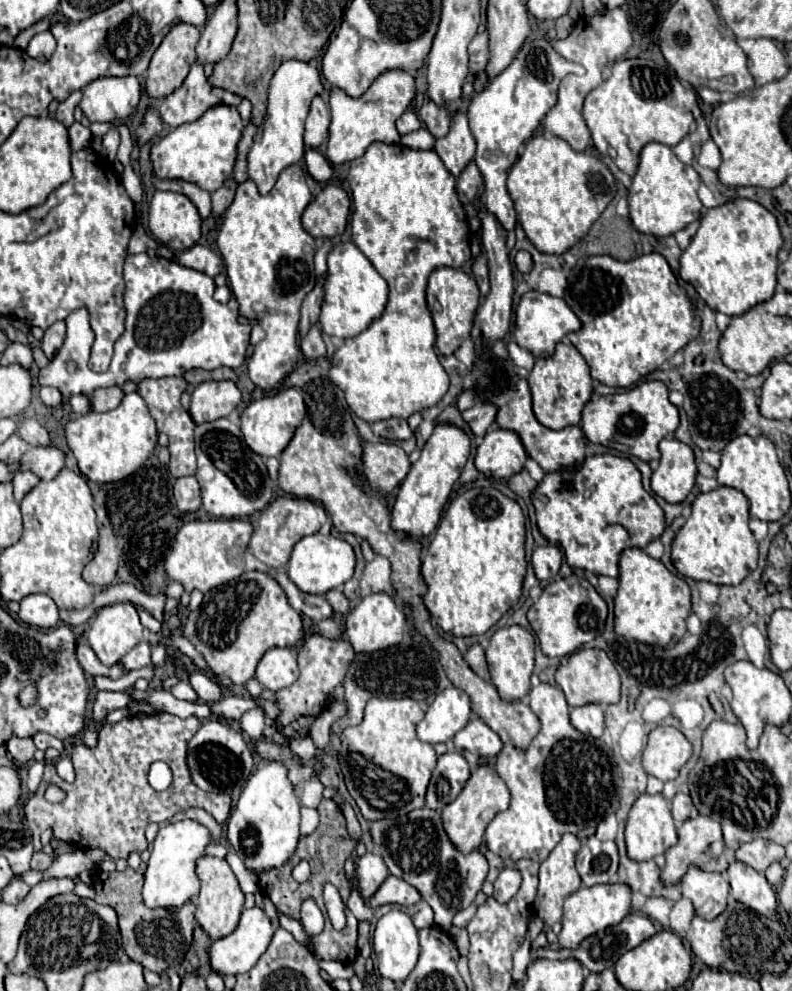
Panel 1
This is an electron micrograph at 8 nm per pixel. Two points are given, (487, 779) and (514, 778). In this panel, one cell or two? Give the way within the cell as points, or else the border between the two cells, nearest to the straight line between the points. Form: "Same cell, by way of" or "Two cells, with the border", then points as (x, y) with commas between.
Two cells, with the border (484, 842), (487, 826), (499, 812), (508, 810), (511, 799), (509, 787), (499, 776), (494, 764)

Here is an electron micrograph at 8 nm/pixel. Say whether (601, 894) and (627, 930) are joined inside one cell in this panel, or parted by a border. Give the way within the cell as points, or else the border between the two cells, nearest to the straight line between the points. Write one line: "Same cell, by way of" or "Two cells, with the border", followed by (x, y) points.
Two cells, with the border (557, 946), (576, 948), (585, 938), (598, 934), (608, 927), (616, 926), (631, 912)

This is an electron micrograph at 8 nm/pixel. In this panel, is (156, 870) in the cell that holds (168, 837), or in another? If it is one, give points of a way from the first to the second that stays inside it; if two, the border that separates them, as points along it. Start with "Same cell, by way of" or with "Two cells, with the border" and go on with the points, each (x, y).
Same cell, by way of (163, 868)

